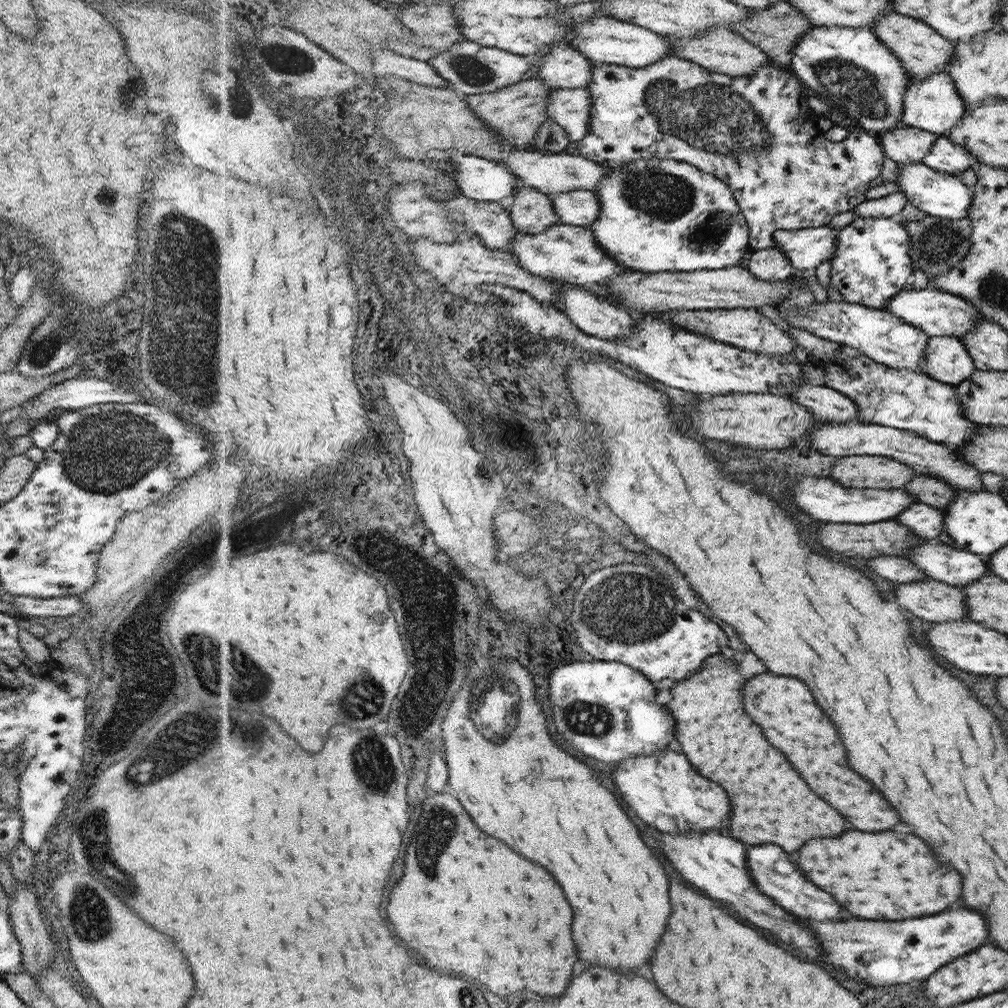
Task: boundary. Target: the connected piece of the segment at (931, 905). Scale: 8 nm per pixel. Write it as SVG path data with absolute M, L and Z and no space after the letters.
M850 830L836 840L812 840L808 848L800 848L795 854L798 856L796 866L800 872L804 872L804 876L808 876L808 880L812 880L812 884L834 896L838 904L846 902L840 904L844 912L866 920L906 920L918 916L934 916L938 912L948 912L948 908L956 908L956 904L960 904L960 894L964 892L964 878L948 866L940 868L928 846L912 834L900 834L892 830Z

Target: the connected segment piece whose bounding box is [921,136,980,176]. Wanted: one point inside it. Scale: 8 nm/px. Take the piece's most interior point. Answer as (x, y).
(946, 157)

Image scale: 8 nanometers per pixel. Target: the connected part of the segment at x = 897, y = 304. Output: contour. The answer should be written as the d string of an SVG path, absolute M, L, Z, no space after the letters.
M926 288L922 290L910 289L900 291L888 299L888 306L882 308L890 314L894 314L900 320L906 320L908 324L914 324L916 328L923 329L930 338L934 336L954 336L960 337L970 331L970 327L976 328L976 323L988 321L970 302L962 300L956 294L948 294L936 288Z

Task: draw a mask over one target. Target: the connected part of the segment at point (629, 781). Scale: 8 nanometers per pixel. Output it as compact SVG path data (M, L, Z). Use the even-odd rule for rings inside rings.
M666 747L648 755L632 755L621 760L612 772L610 780L614 782L620 798L628 804L636 816L644 822L654 824L658 830L668 833L686 833L686 831L720 830L726 835L726 820L730 812L730 802L724 790L702 778L686 760L684 754Z

